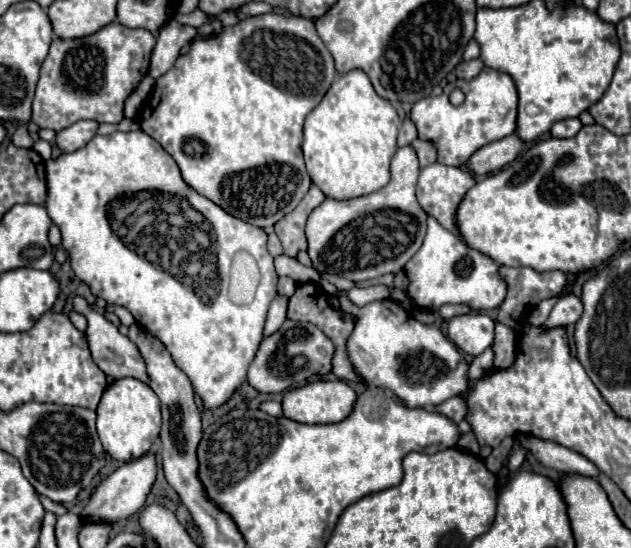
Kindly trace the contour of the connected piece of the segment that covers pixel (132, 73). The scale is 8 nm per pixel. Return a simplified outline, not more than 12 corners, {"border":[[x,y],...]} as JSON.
{"border":[[118,21],[54,39],[32,121],[120,123],[156,37]]}

